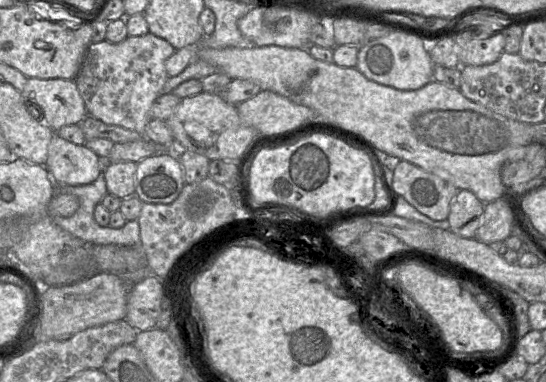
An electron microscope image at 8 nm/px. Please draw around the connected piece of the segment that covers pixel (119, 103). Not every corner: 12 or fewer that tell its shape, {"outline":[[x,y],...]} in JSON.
{"outline":[[150,32],[91,43],[87,115],[144,134],[176,49]]}

